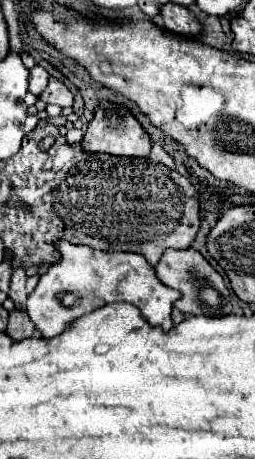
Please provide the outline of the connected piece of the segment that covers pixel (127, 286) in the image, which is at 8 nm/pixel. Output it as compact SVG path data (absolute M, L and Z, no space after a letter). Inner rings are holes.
M61 240L57 248L61 250L61 260L49 266L49 270L39 278L37 288L27 298L29 318L35 324L35 328L43 334L43 338L53 338L65 332L65 328L69 328L71 322L79 316L85 316L111 302L131 302L141 310L143 318L151 326L161 326L165 330L173 328L171 310L173 302L181 296L181 292L161 284L145 256L101 252L65 240ZM65 292L73 296L65 296Z

